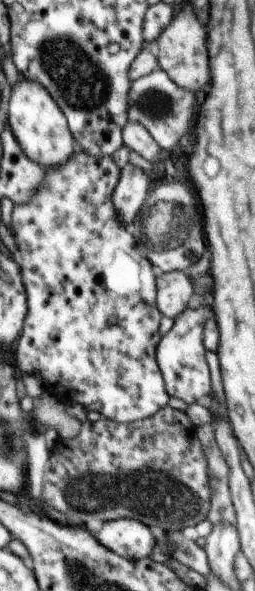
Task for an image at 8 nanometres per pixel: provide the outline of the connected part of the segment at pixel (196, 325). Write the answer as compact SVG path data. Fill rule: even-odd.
M200 306L196 310L186 308L174 318L174 325L161 340L155 351L155 360L162 374L165 390L169 397L182 399L187 405L192 405L211 394L209 367L206 362L206 350L203 346L205 323L208 320L210 308Z

